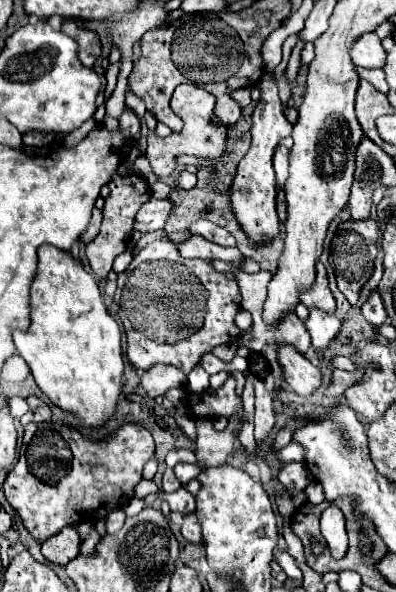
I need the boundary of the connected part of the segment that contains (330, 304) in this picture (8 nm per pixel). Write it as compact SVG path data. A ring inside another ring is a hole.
M317 263L317 279L315 279L315 287L311 291L307 291L307 295L303 295L301 303L305 307L317 307L325 313L335 313L335 299L333 299L333 293L329 291L329 285L327 285L327 271L323 267L323 263Z

